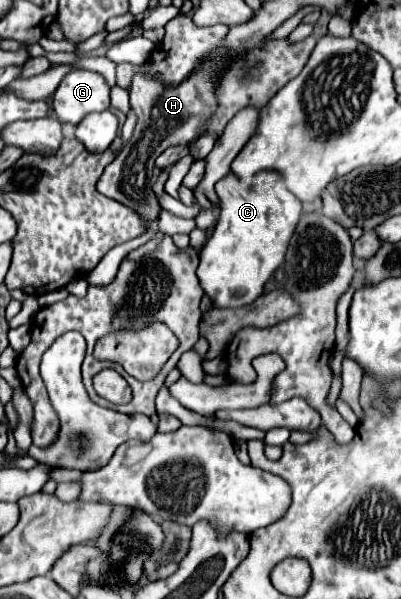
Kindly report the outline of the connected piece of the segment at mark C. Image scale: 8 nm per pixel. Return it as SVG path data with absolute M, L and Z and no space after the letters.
M261 171L249 181L243 181L233 173L229 173L227 177L217 181L215 191L219 195L219 221L215 225L211 239L201 249L197 277L201 281L205 295L213 301L213 307L219 309L245 307L263 295L267 281L285 261L289 239L301 215L301 203L297 201L297 197L293 197L293 193L289 193L289 189L283 183L283 177L275 171Z

